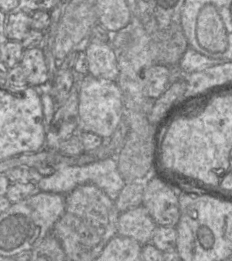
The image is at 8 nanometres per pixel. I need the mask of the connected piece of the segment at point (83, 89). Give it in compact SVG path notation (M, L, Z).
M91 74L79 77L79 131L91 132L108 140L124 116L123 96L117 81L99 79Z

